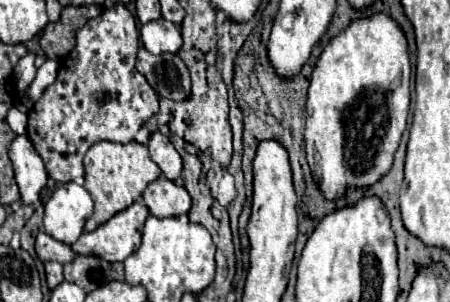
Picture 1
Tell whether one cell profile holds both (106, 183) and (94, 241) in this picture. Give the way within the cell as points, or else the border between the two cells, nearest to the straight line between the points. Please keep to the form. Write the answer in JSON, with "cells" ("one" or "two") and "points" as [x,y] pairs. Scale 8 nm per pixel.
{"cells":"two","points":[[84,232],[94,231],[94,229],[103,225],[106,221],[112,219],[116,213],[128,209],[132,203],[142,201]]}

